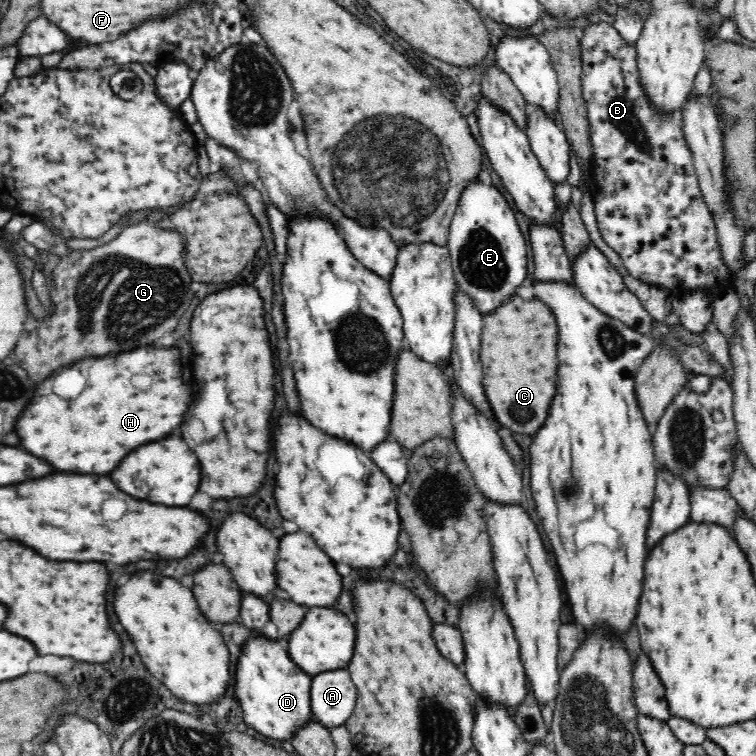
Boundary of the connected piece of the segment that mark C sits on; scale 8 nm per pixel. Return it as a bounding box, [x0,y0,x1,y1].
[480,295,558,434]

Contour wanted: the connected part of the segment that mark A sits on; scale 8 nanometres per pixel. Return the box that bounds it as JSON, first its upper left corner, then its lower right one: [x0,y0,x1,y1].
[311,670,356,729]

